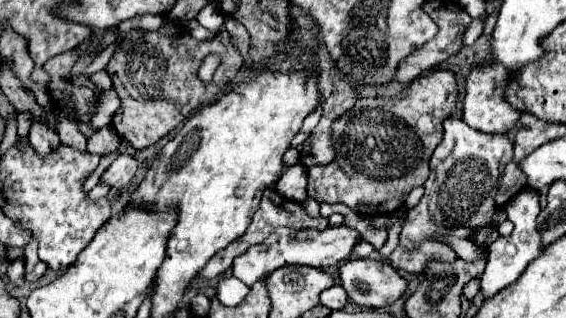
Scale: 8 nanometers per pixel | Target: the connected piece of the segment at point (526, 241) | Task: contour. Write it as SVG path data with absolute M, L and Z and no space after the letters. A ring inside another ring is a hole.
M534 189L520 191L512 201L506 203L506 213L508 213L508 219L514 223L514 231L510 237L498 237L492 245L488 245L488 265L480 277L480 293L484 295L484 299L494 297L498 291L514 283L522 275L526 265L542 253L540 233L536 229L538 191Z

